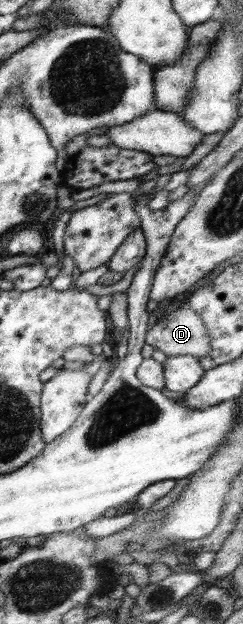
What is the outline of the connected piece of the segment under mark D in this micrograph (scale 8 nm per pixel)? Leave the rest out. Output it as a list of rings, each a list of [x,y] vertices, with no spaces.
[[[186,304],[161,316],[148,330],[144,342],[162,350],[167,357],[190,355],[198,358],[212,351],[212,338],[208,336],[203,317]]]

